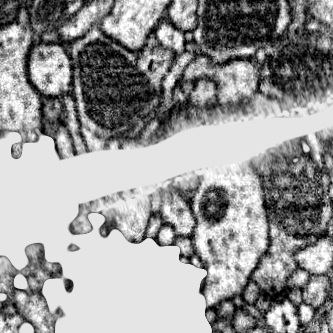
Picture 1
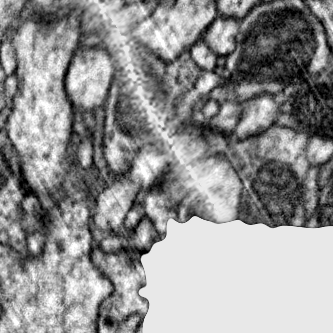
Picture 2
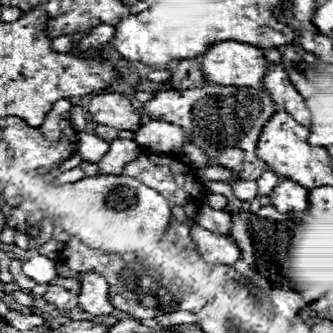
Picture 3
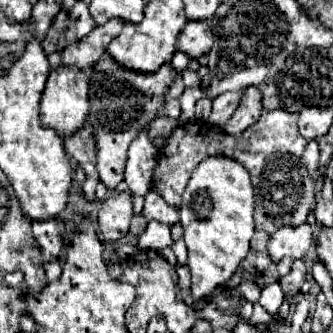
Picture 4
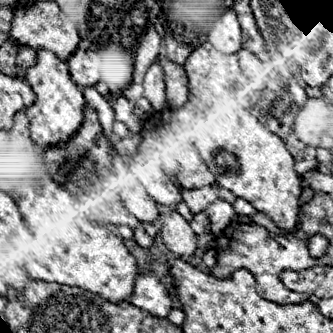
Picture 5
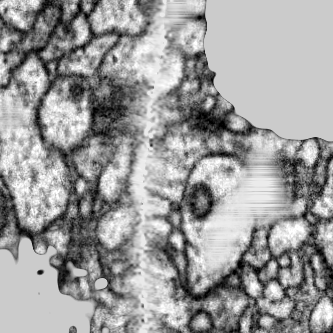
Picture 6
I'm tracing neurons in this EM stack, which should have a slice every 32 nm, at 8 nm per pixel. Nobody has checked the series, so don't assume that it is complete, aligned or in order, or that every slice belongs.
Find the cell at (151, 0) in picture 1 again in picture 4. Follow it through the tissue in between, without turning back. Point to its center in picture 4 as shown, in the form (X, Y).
(145, 47)

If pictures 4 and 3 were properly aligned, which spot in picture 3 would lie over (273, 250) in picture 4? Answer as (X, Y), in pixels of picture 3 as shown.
(87, 273)

